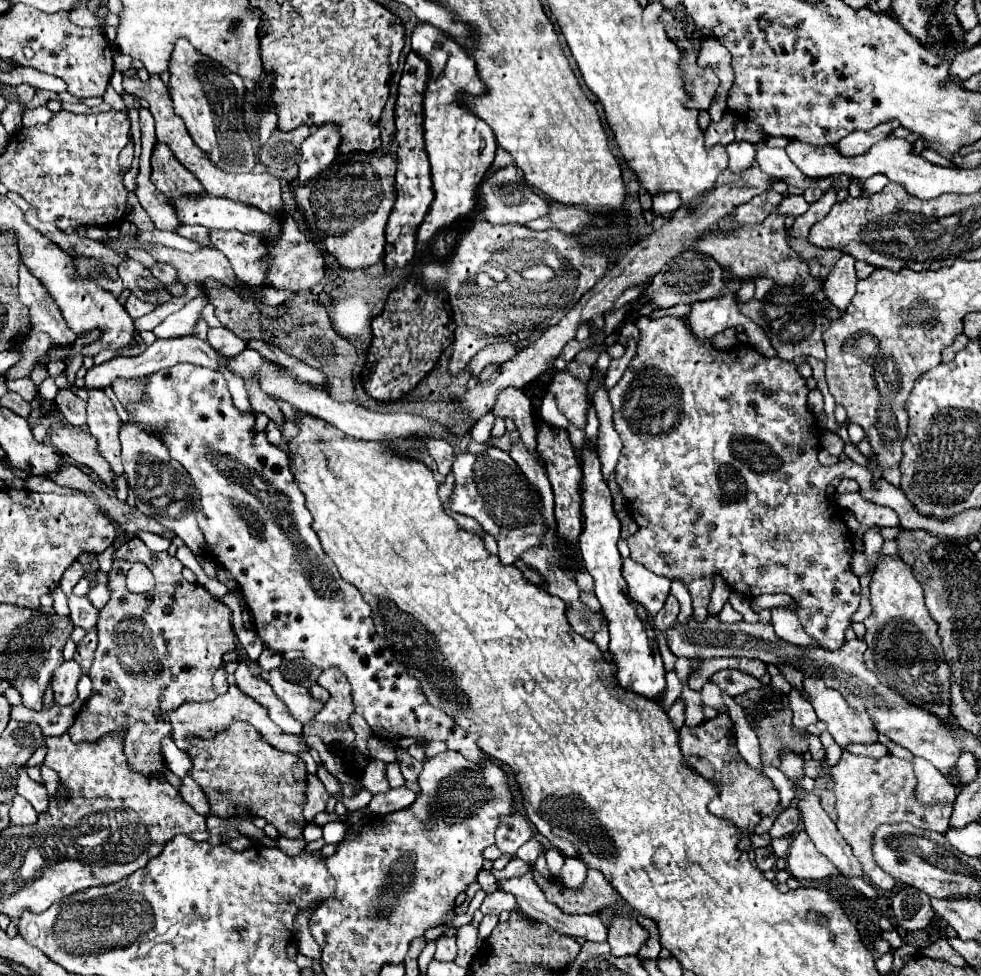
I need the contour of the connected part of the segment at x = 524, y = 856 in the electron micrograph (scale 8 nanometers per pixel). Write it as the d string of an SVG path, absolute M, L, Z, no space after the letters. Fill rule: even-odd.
M531 838L519 852L517 852L517 858L521 858L525 864L529 864L529 866L533 866L535 864L535 860L541 856L545 852L545 848L543 848L543 844L537 840L537 838Z

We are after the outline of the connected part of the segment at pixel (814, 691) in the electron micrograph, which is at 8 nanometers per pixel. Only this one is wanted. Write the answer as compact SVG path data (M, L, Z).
M813 676L803 678L803 690L809 696L819 720L827 722L827 730L841 748L851 742L877 742L877 730L873 722L851 710L847 700L837 690L827 688L823 680L815 680Z

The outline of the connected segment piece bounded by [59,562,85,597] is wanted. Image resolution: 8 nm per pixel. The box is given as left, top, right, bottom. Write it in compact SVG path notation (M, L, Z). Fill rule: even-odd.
M79 562L73 563L63 574L59 587L68 597L79 579L84 575L83 566Z

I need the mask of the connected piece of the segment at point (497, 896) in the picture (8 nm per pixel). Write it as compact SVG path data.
M497 890L497 892L489 894L489 896L483 900L483 904L481 904L481 912L483 912L483 914L497 914L497 916L499 916L503 910L509 910L509 912L515 910L515 912L517 912L519 916L523 916L529 924L537 924L535 918L531 918L529 914L525 914L525 912L519 908L515 896L509 894L509 892Z

